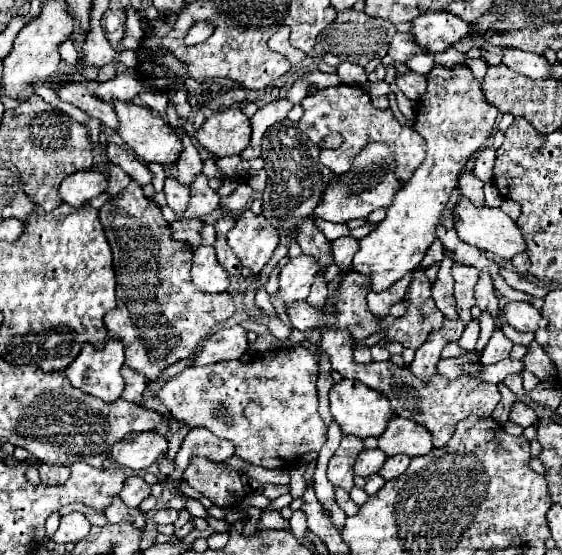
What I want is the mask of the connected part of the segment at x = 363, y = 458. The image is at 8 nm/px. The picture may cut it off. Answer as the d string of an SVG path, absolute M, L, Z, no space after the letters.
M378 448L376 450L364 450L358 454L354 472L358 476L370 476L370 474L376 474L384 466L384 462L386 462L386 456Z

